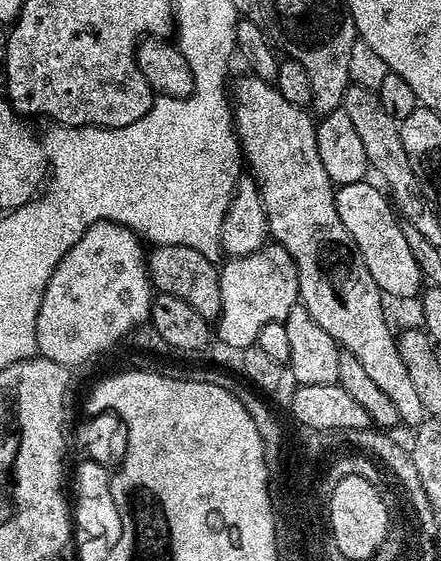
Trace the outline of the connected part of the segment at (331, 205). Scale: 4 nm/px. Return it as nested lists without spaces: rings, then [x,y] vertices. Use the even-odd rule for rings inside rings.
[[[254,78],[246,79],[239,80],[236,84],[234,81],[233,84],[235,134],[239,137],[246,171],[255,181],[263,199],[270,239],[281,245],[297,266],[301,306],[309,310],[313,322],[317,322],[321,330],[328,332],[342,351],[351,352],[361,362],[361,366],[368,371],[369,378],[393,401],[404,425],[422,424],[425,413],[421,398],[417,394],[417,386],[413,386],[413,378],[409,378],[409,370],[405,370],[405,362],[401,362],[396,333],[391,333],[391,328],[387,325],[387,312],[383,309],[385,297],[379,291],[377,282],[373,282],[373,274],[369,274],[369,266],[365,266],[365,258],[361,258],[357,242],[353,242],[349,230],[345,230],[341,214],[337,214],[336,185],[331,183],[329,174],[325,174],[325,166],[321,166],[321,154],[317,154],[316,121],[310,120],[304,109],[293,106],[293,102],[286,98],[281,98],[274,83]]]

